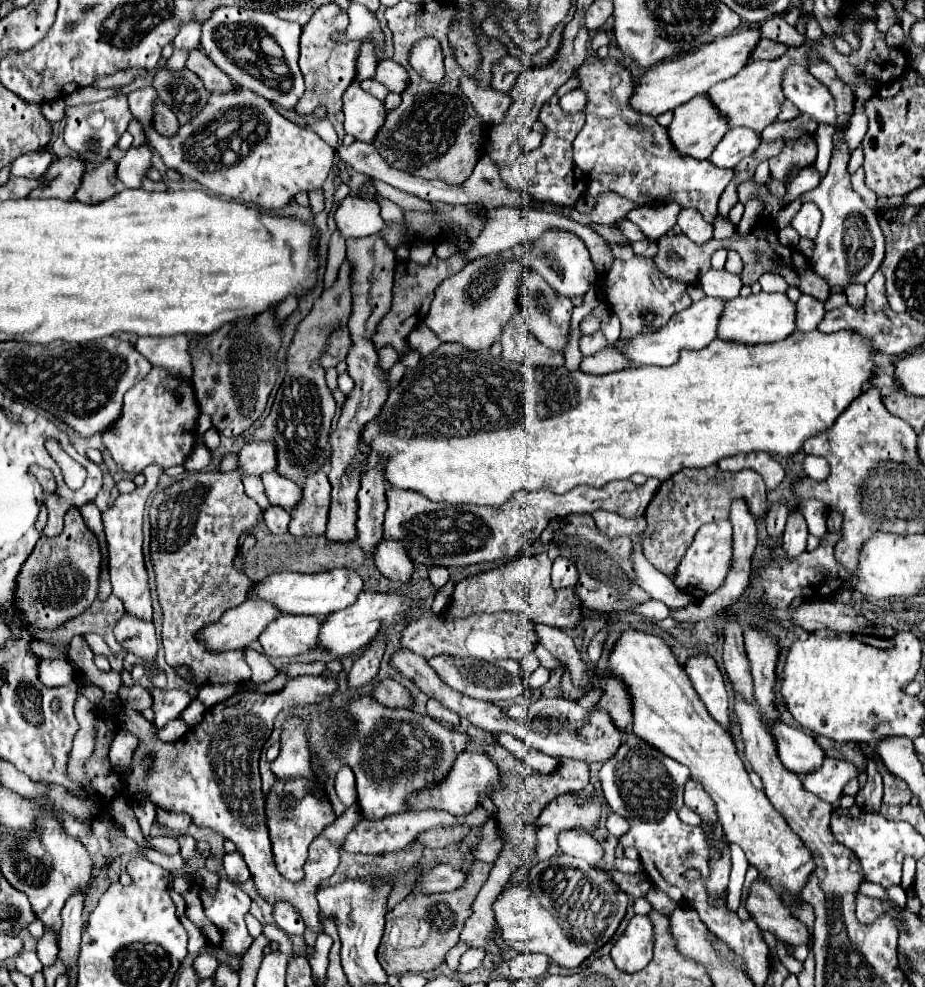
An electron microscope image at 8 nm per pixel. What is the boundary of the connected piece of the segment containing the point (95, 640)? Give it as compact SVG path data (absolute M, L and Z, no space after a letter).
M87 633L84 635L84 637L95 656L104 655L106 657L109 657L111 655L109 647L99 635L95 633Z

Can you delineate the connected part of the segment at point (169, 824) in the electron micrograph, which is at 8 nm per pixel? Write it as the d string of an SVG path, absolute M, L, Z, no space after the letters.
M156 807L156 823L158 823L158 827L164 827L168 831L178 831L182 835L182 833L186 833L188 825L192 823L192 817L188 817L186 813L172 813L168 809Z

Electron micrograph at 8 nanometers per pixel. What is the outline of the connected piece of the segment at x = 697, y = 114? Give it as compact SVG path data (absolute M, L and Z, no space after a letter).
M706 95L694 97L686 105L680 105L674 111L672 123L668 125L668 137L674 145L674 149L678 149L678 153L682 157L692 157L698 161L704 161L712 155L714 147L718 145L718 141L724 137L726 131L728 131L728 123L724 123L724 117L720 113L716 113L714 105L710 105Z

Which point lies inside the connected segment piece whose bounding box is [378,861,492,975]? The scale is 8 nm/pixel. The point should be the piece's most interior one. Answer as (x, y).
(419, 931)

